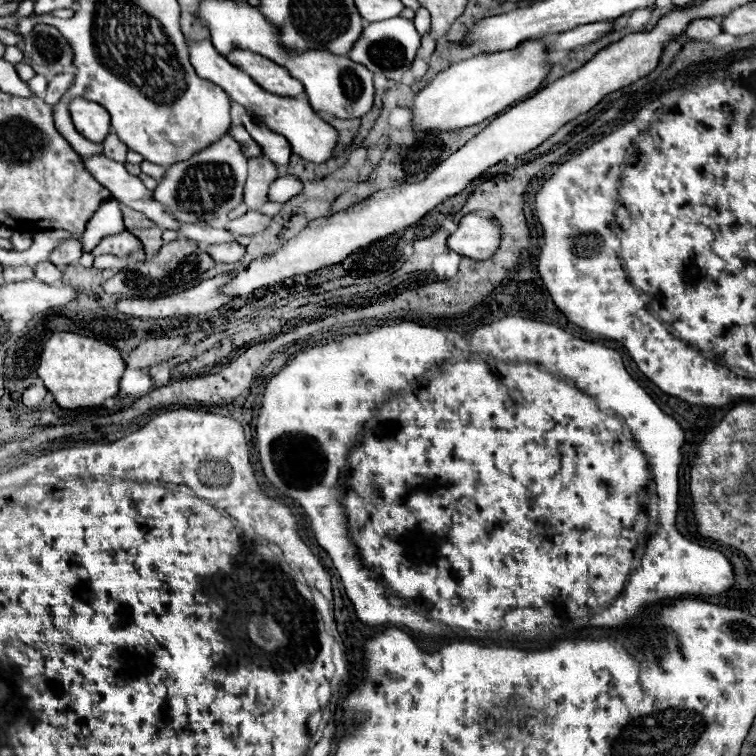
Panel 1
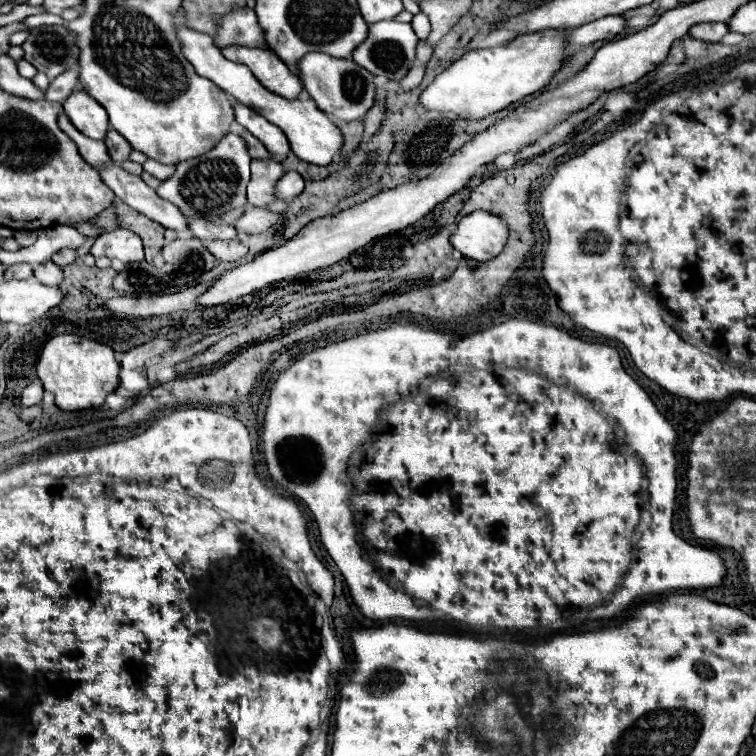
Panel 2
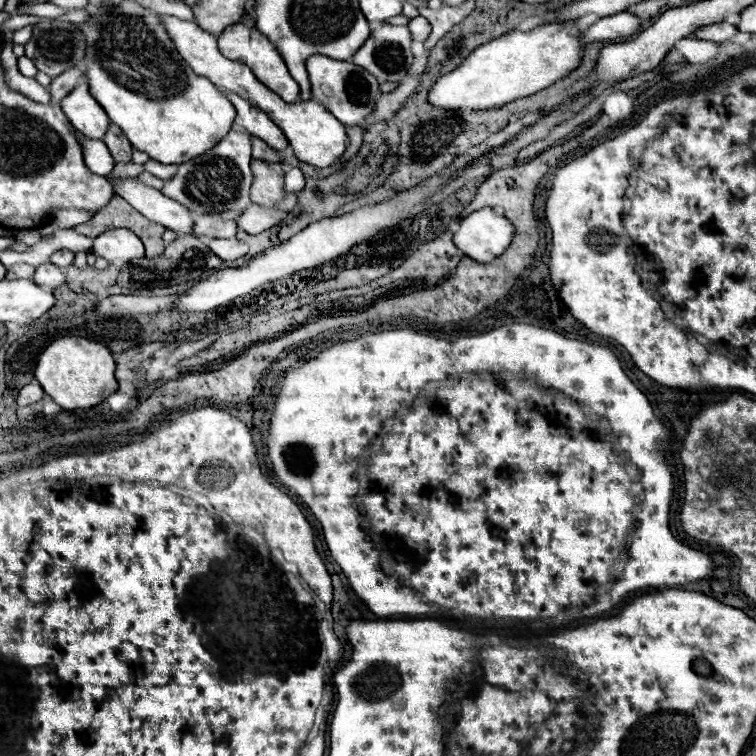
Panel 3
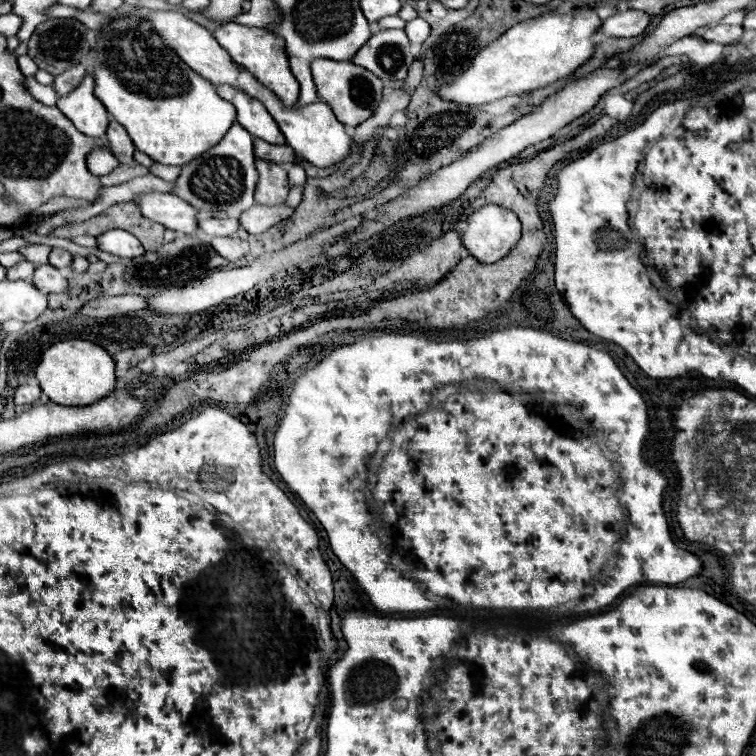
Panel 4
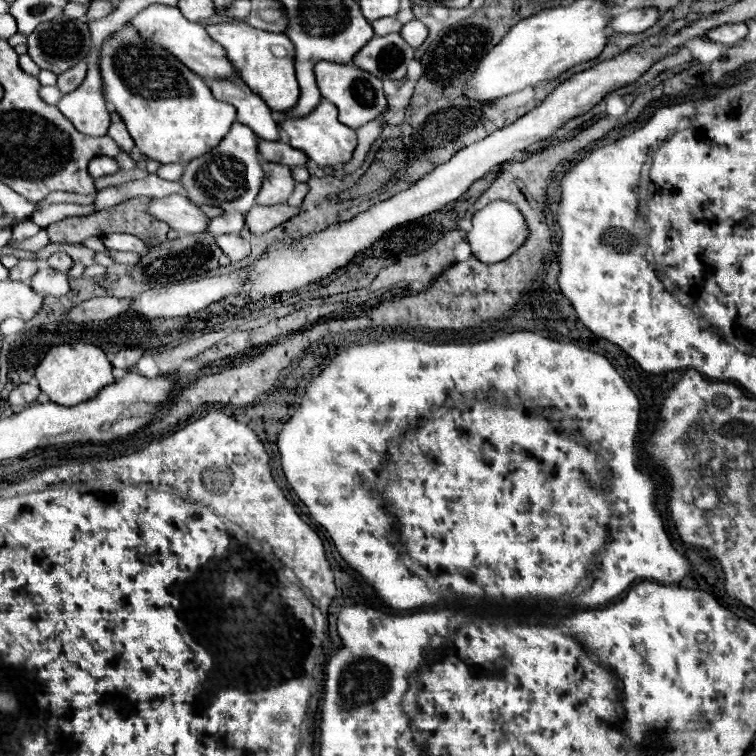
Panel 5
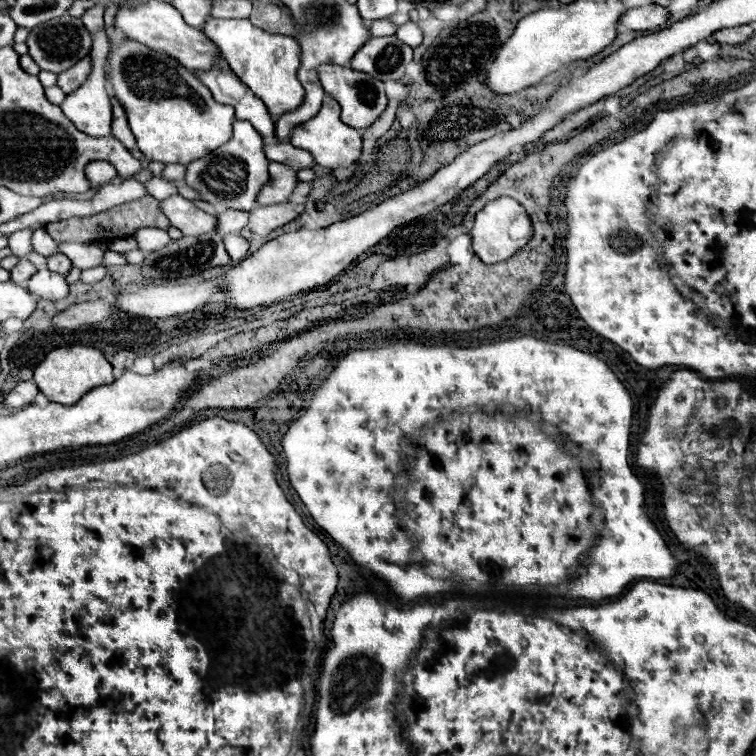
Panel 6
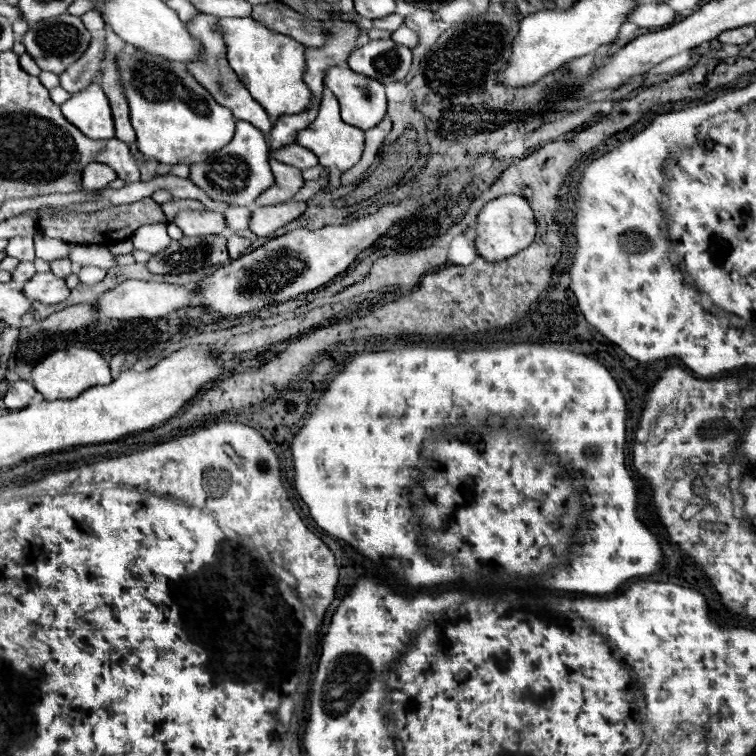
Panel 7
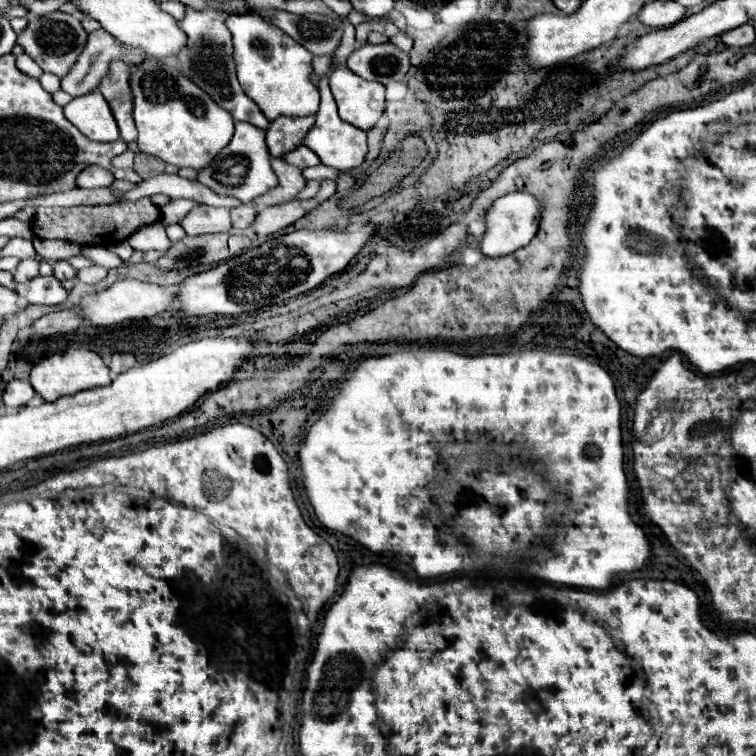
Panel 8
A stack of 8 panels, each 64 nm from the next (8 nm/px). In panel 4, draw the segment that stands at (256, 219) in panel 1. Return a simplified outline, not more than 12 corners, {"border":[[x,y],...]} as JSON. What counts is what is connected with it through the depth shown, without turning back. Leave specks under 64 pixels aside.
{"border":[[254,204],[240,216],[248,234],[262,234],[292,216],[288,206]]}

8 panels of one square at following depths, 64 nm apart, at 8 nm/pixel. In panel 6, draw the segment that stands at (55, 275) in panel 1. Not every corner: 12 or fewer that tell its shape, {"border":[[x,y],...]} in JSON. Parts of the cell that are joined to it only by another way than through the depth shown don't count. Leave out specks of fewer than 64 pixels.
{"border":[[38,270],[28,290],[46,300],[68,296],[68,282],[56,272]]}

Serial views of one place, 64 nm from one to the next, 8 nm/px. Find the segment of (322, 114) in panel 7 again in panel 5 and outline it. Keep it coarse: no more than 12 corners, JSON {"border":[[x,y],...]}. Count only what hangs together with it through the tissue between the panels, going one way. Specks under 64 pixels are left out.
{"border":[[322,100],[304,118],[280,116],[290,146],[318,166],[346,164],[356,132]]}

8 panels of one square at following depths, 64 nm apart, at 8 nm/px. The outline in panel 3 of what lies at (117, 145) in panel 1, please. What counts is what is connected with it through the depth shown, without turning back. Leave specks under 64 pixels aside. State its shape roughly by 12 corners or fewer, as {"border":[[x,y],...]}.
{"border":[[110,124],[106,146],[116,162],[130,162],[132,144],[122,130]]}

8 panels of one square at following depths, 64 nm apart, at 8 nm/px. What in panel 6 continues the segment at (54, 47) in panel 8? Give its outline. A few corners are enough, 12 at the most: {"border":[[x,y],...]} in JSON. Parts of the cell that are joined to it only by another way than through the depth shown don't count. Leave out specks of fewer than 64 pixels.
{"border":[[64,14],[28,34],[34,62],[60,74],[90,54],[92,34]]}

